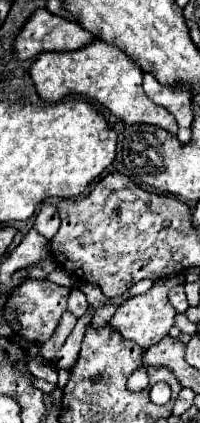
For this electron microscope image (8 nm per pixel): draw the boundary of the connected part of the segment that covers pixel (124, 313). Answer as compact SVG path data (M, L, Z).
M176 276L176 278L162 278L156 282L154 288L150 288L146 294L142 296L134 296L126 302L122 302L116 310L116 314L112 316L110 320L110 326L116 328L126 340L132 340L136 342L138 346L142 346L144 350L158 344L168 332L170 328L174 326L174 316L176 316L176 310L174 306L168 302L168 290L174 286L174 284L182 284L184 278L182 276Z

